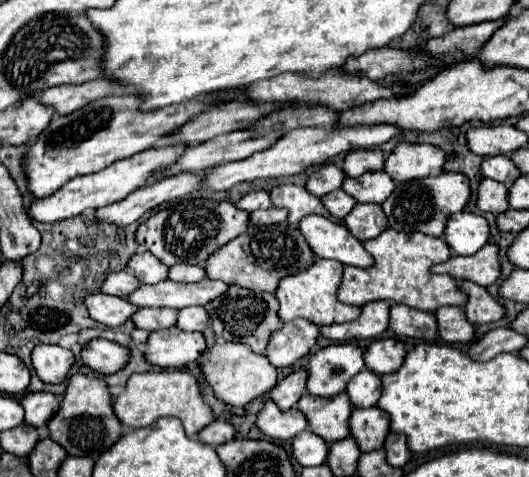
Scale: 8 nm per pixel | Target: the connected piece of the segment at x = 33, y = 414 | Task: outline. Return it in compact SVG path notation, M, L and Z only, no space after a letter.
M28 392L20 398L24 422L32 428L42 428L58 410L58 400L50 392Z

